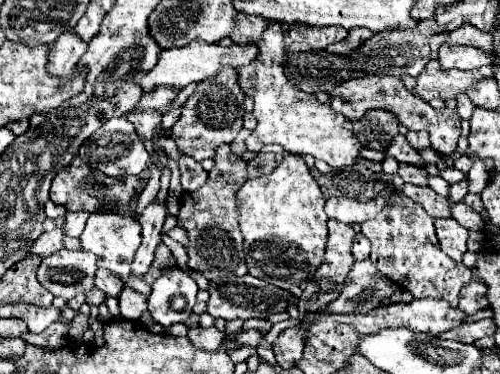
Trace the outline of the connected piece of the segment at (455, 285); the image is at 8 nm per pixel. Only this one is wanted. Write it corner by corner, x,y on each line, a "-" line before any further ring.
394,193
390,195
386,207
374,217
368,219
366,223
362,223
362,235
368,237
368,241
372,243
372,253
370,253
370,261
396,285
408,289
416,299
424,299
424,297
432,297
432,299
444,299
448,301
452,307
458,305
458,293
460,289
472,279
472,271
464,265
464,263
454,263
448,255
442,253
442,249
438,247
438,243
432,243
430,239
436,239
434,233
434,219
430,219
430,215
426,215
426,211
422,209
422,205
414,203
410,197
402,195
402,193

